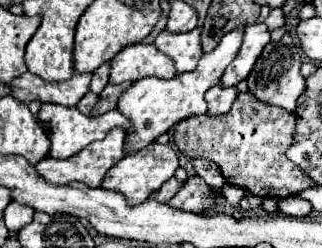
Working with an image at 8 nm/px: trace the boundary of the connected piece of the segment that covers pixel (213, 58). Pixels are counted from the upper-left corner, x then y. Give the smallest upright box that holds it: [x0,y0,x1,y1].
[117,27,243,155]

